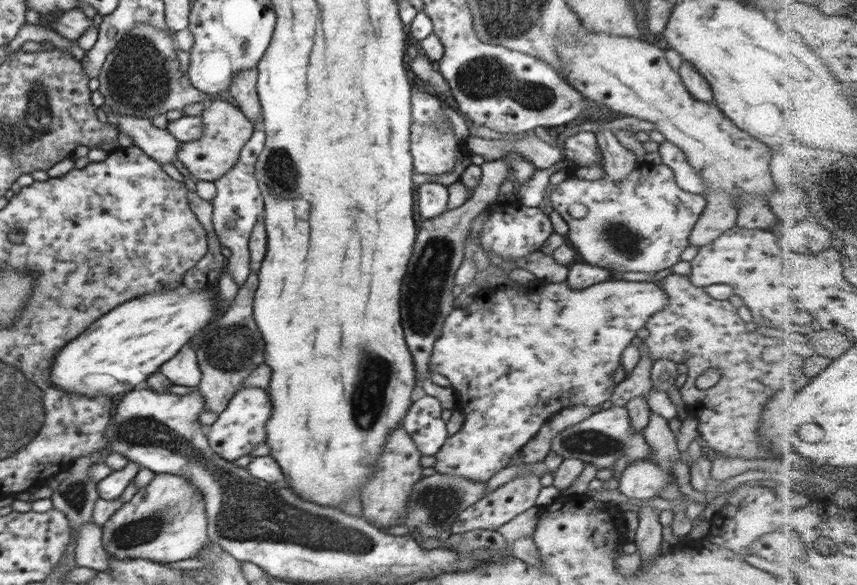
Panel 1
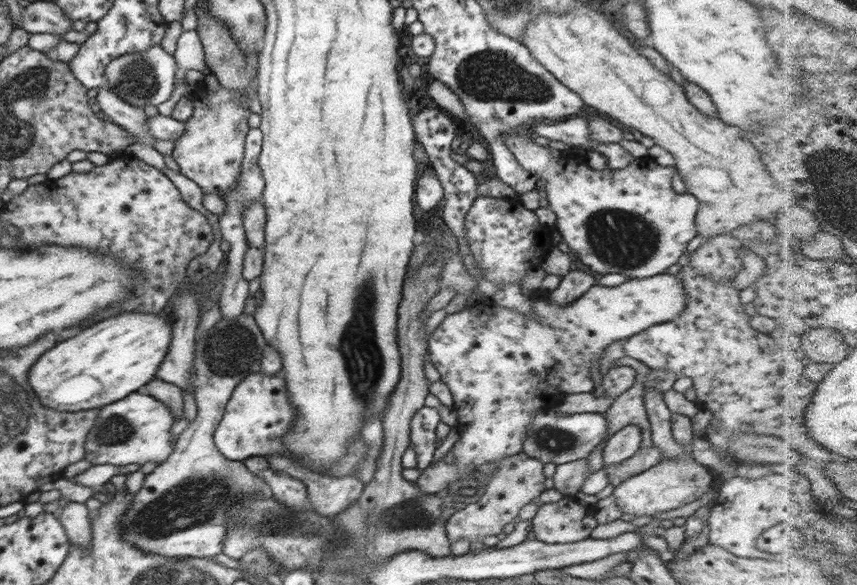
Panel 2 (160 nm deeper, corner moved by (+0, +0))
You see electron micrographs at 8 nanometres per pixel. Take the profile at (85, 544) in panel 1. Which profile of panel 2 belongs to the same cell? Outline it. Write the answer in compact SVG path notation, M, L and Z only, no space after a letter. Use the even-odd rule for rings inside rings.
M71 502L55 513L62 523L71 545L90 552L92 548L92 518L84 503Z

